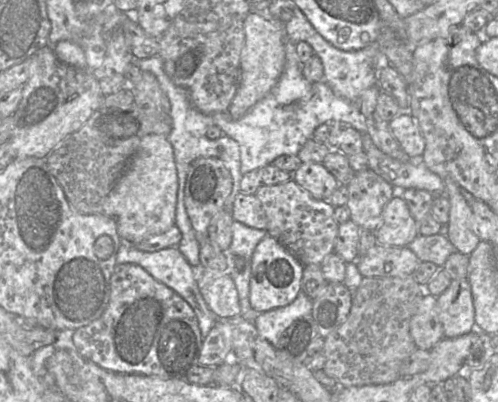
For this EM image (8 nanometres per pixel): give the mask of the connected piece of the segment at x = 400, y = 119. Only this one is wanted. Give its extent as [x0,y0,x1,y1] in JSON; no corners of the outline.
[389,113,425,160]

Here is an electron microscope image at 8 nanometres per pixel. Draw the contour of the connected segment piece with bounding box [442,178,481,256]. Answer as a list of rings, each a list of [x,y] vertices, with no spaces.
[[[442,179],[445,184],[445,196],[450,203],[447,238],[458,252],[469,256],[481,239],[476,234],[474,216],[460,187],[451,179]]]

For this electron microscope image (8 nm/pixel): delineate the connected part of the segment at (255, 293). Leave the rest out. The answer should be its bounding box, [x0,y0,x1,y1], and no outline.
[249,235,303,313]

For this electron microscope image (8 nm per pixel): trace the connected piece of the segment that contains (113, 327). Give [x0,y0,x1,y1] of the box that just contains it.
[73,263,203,380]

